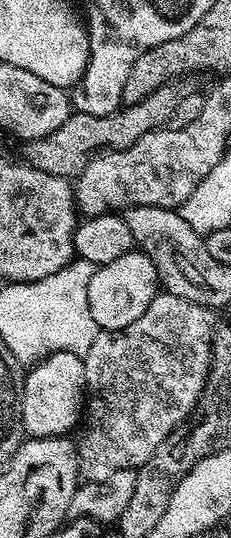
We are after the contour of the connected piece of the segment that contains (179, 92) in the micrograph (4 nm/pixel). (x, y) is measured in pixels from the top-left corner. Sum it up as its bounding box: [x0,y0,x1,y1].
[19,77,194,181]

